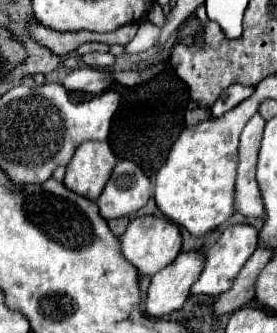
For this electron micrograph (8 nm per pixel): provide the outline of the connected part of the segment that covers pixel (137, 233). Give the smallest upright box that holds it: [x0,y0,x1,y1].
[120,215,182,275]

